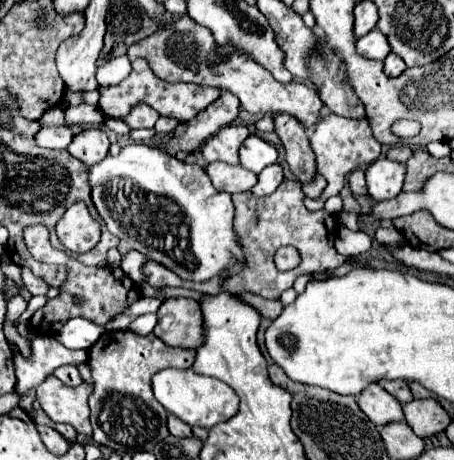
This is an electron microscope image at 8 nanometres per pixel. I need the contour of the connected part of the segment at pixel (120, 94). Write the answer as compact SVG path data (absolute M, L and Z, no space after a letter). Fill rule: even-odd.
M136 59L136 61L132 61L132 71L124 81L120 81L118 85L112 85L112 87L98 87L98 93L100 93L98 109L106 117L122 119L122 117L126 117L130 113L132 105L146 103L152 109L156 109L160 115L174 117L180 123L186 123L186 121L194 119L210 103L214 103L220 97L222 91L216 89L216 87L200 87L200 85L192 85L192 83L166 83L166 81L160 81L152 73L152 69L148 69L146 61Z

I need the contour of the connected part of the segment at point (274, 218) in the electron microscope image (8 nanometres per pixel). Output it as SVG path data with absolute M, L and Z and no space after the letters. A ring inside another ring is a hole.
M284 179L280 187L266 197L254 197L250 191L244 193L234 193L232 195L236 213L234 213L234 231L238 235L238 241L244 249L244 267L232 275L232 277L216 277L208 279L204 283L194 283L194 281L184 281L164 265L156 261L148 261L144 267L144 273L148 277L150 285L164 287L164 285L176 285L176 287L188 287L196 289L200 293L222 293L228 291L232 295L240 293L256 293L266 299L278 299L282 291L290 289L294 279L302 273L316 273L316 271L326 271L326 269L336 269L344 263L344 257L334 249L334 235L336 227L328 225L330 215L322 211L308 211L304 207L304 193L298 181ZM292 245L300 253L300 265L290 269L290 271L278 271L274 265L274 253L278 247Z

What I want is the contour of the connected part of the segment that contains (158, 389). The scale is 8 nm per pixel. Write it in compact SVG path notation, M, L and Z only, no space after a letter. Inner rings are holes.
M164 369L152 377L152 387L156 399L166 407L166 411L178 415L190 427L210 429L222 421L228 421L238 411L238 395L234 389L220 379L198 375L192 369Z

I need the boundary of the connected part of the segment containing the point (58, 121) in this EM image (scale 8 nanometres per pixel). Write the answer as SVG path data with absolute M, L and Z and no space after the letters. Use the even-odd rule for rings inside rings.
M56 107L48 110L44 115L38 120L40 126L58 126L64 125L64 108Z

